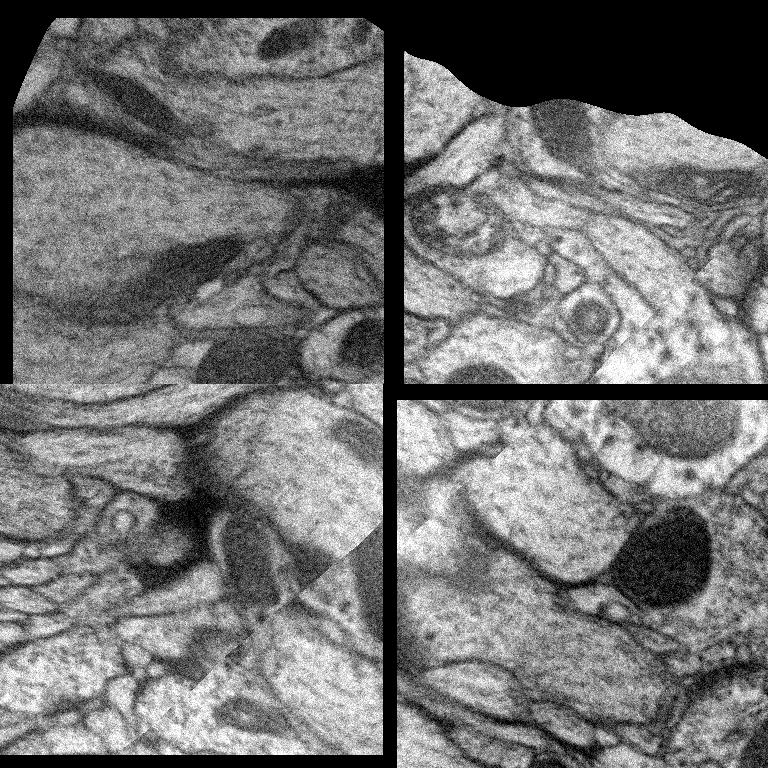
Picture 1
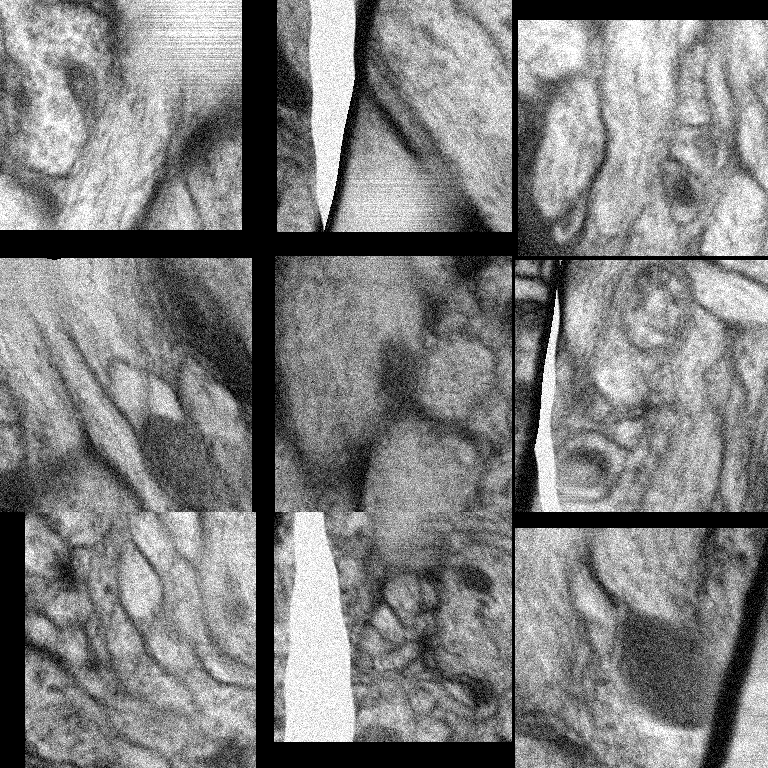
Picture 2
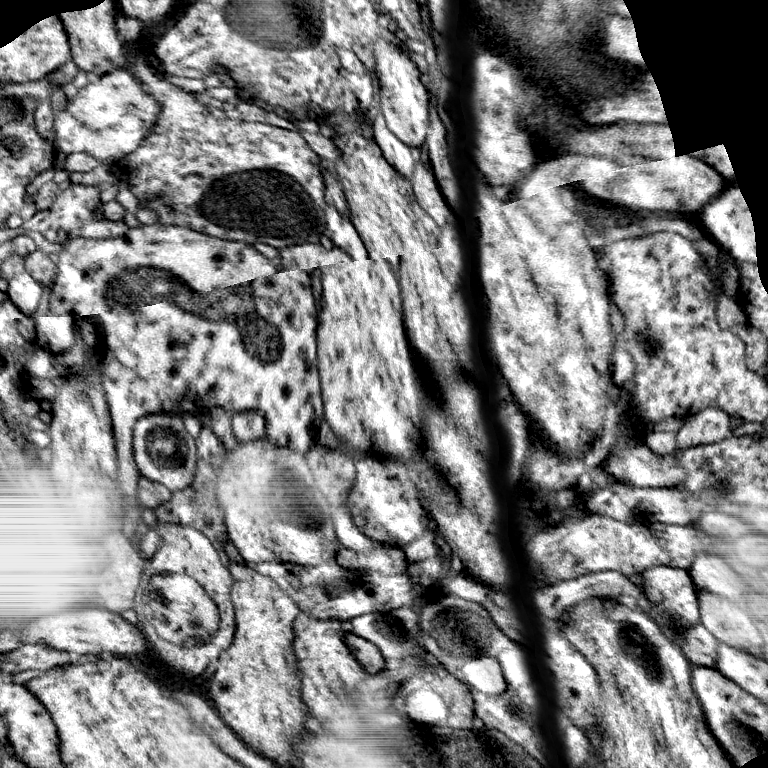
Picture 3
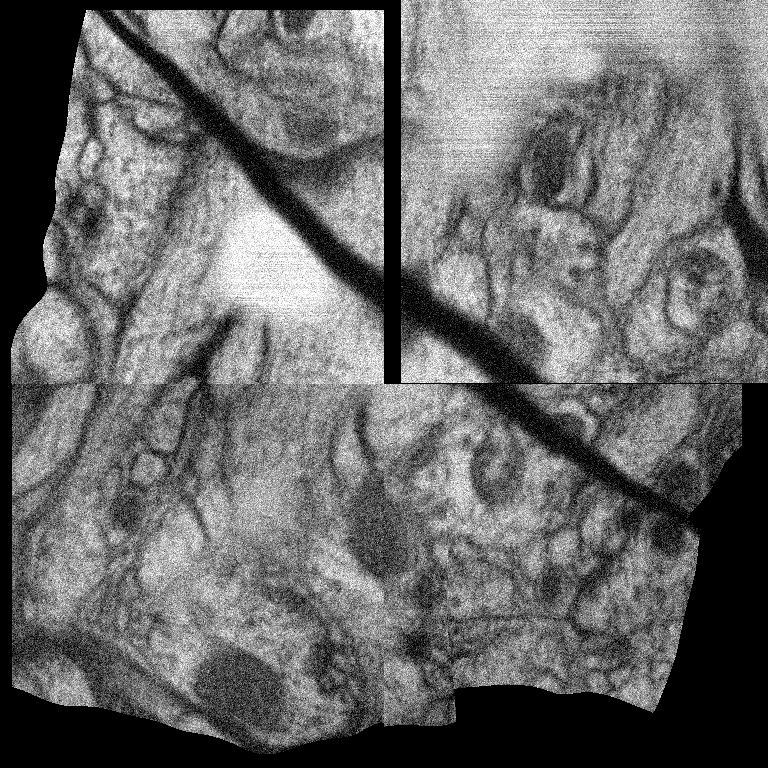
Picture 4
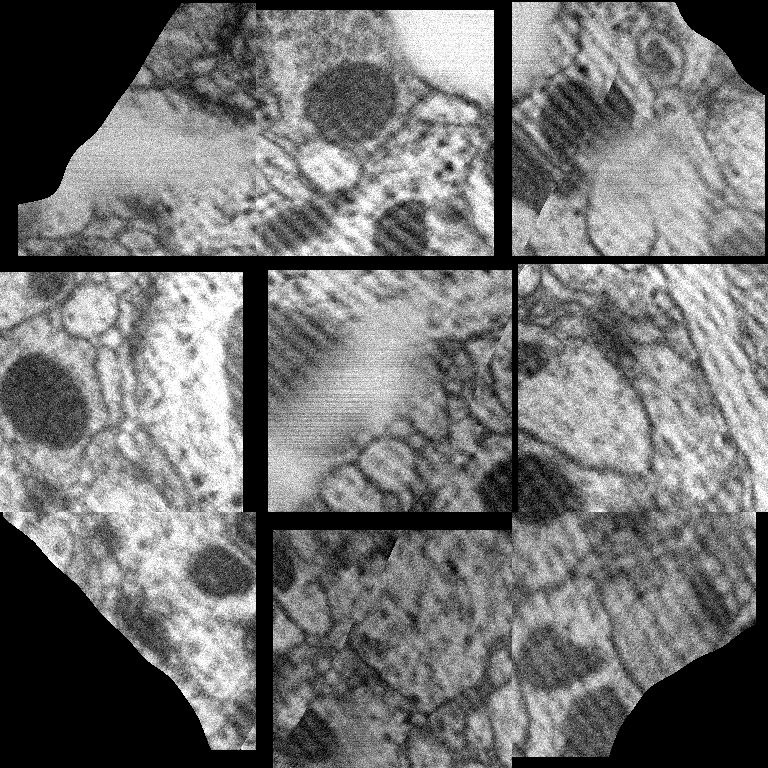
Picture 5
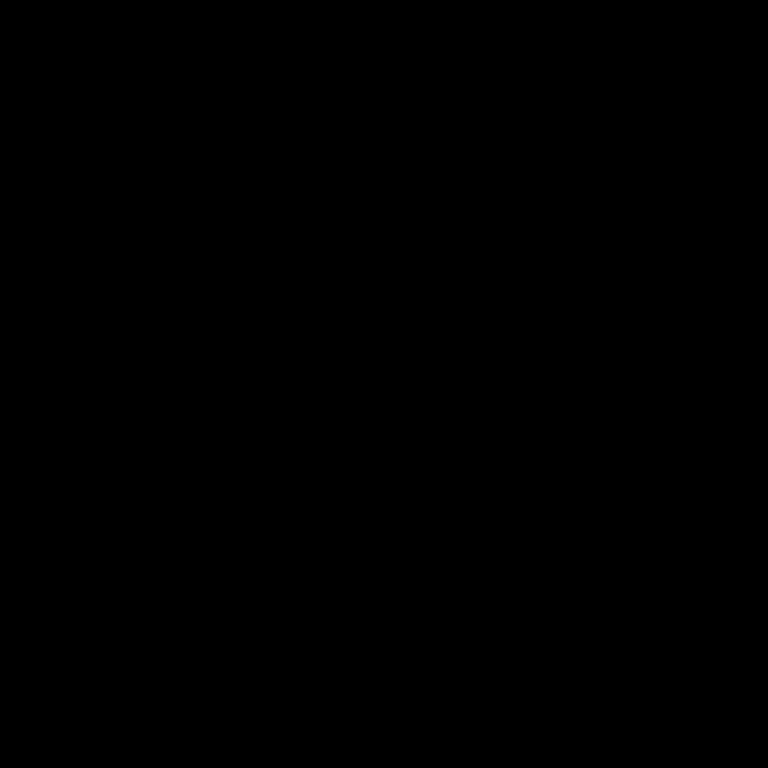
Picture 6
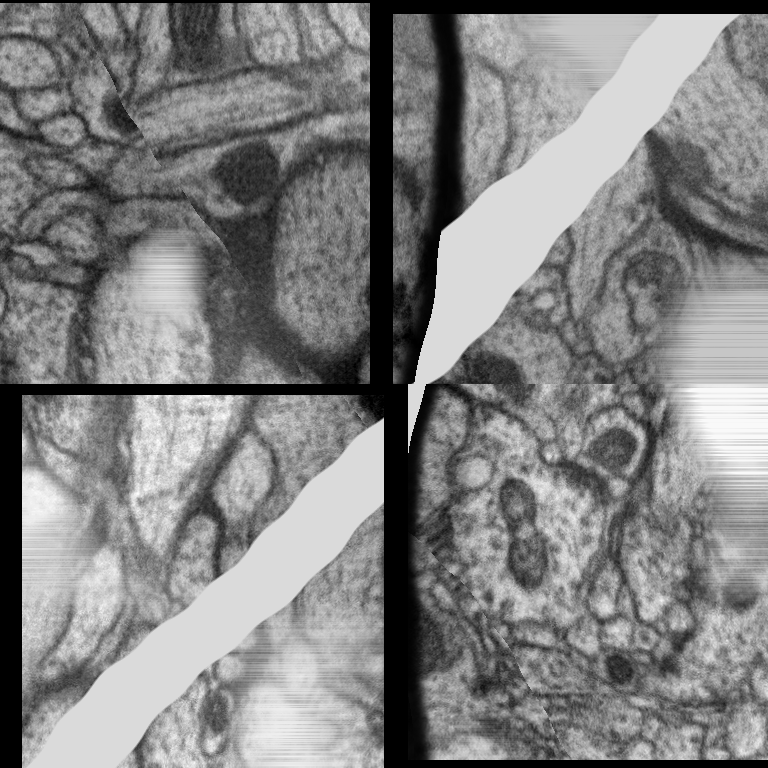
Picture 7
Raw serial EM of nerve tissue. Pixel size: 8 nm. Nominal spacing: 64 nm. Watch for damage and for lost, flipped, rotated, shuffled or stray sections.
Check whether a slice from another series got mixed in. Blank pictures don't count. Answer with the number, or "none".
5

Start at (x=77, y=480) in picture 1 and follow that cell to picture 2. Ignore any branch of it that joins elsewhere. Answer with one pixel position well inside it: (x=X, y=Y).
(x=184, y=604)

